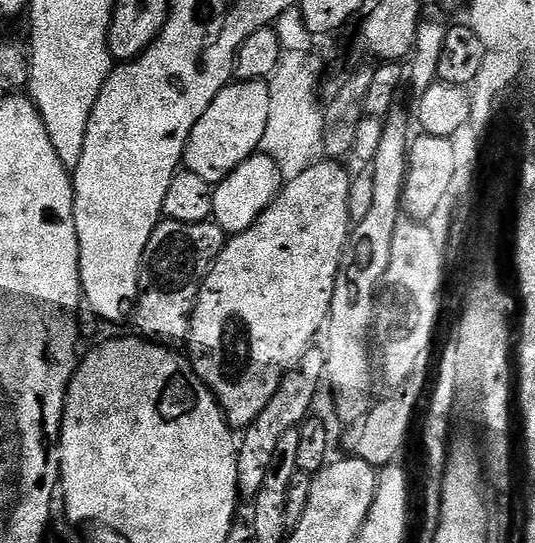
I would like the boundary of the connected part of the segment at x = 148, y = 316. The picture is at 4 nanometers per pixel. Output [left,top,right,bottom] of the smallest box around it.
[133,219,228,349]

